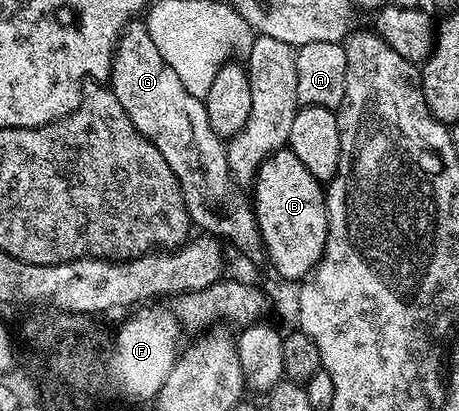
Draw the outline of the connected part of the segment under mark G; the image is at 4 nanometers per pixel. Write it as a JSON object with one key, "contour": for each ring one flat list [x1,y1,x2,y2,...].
{"contour":[[131,21,122,30,122,36,118,38,118,46,114,48,114,60,110,66,108,86,120,101,124,113,128,113,132,125,136,125,139,133,148,141,152,141,152,145,156,145,156,149,160,149,160,157,164,157,164,161,168,161,182,190,191,224,195,228,203,227,206,230,203,232,209,233,227,244,230,242,234,247,239,247,244,254,250,255,252,262,258,263,261,259,263,262,267,258,267,253,262,244,262,234,258,228,258,222,254,219,254,208,247,192,246,195,242,192,245,190,239,186,230,170,223,136,218,135,212,129,212,123,208,121,208,109,205,102,192,97,192,93,188,93,188,89,184,89,180,77,176,77,172,65,168,65,168,61,164,61,164,57,160,57,160,49,156,49,156,44,152,42,145,22]]}

